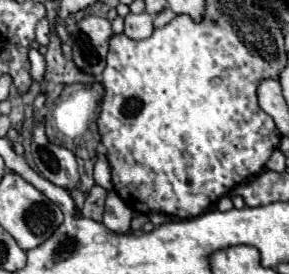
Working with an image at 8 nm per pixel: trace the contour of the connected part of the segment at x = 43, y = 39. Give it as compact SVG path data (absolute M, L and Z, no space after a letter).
M41 19L39 23L37 23L37 29L35 29L35 35L37 35L37 43L39 45L47 45L49 43L49 23L47 23L47 19Z

